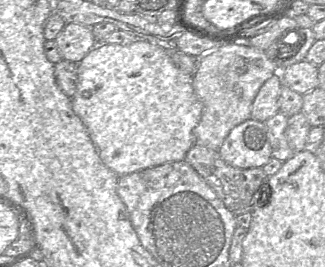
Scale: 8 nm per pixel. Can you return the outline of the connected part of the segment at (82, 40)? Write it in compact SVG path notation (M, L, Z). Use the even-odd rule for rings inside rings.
M76 23L64 26L54 39L63 60L79 63L97 44L91 27Z

